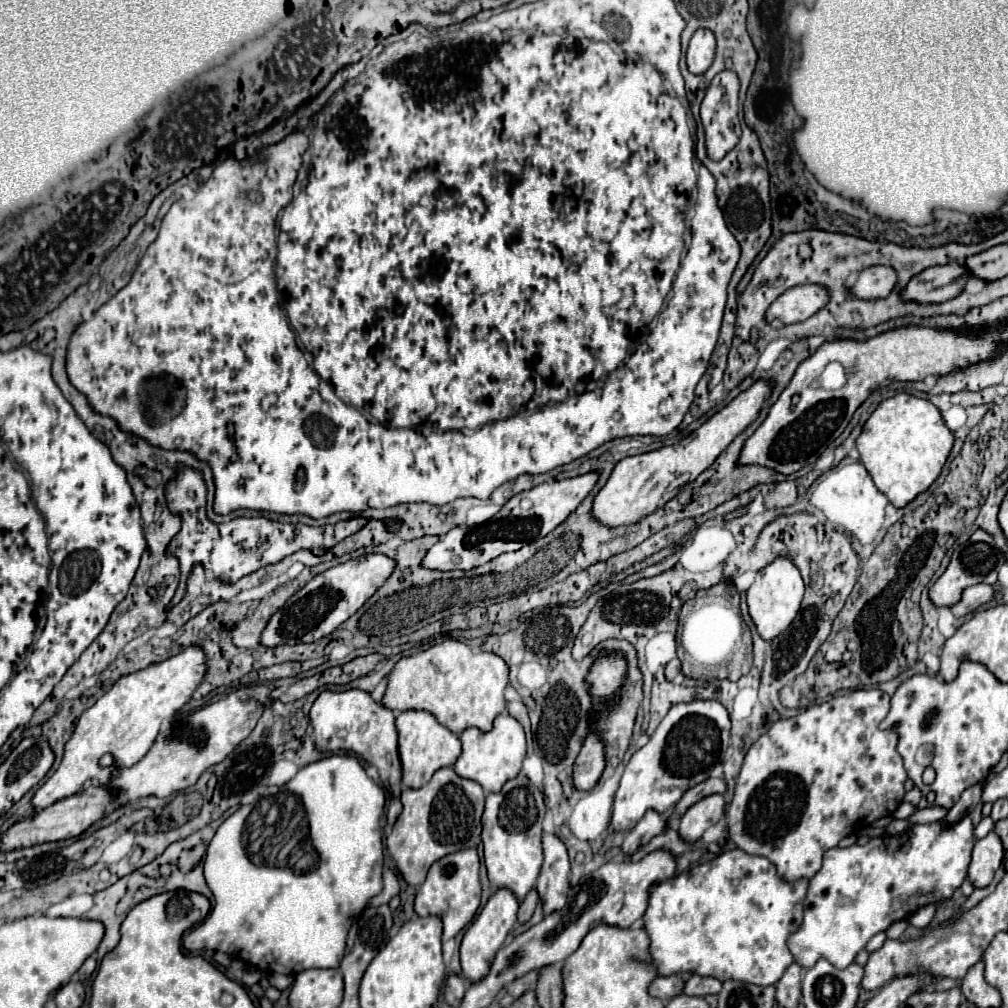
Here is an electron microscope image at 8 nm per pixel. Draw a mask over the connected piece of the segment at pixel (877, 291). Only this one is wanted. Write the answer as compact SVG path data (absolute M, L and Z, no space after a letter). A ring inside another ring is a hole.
M872 266L860 272L858 282L850 288L850 292L858 298L886 298L896 284L898 276L894 276L894 268Z

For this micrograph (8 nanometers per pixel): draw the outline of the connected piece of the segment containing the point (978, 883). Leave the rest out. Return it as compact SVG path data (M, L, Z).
M996 832L986 834L982 840L974 844L972 850L972 862L968 866L968 878L974 884L974 888L986 888L994 872L1000 868L1004 858L1004 846Z

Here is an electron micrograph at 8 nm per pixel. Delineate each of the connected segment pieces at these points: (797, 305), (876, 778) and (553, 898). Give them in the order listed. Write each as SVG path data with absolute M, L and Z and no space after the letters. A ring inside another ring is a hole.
M802 284L786 290L778 300L768 308L766 320L780 318L784 324L794 324L810 318L814 312L826 306L826 300L830 300L828 288L822 288L822 284Z
M870 688L870 690L854 690L852 694L844 694L844 696L834 696L822 704L814 704L814 706L808 706L806 710L802 710L800 714L796 716L790 716L790 718L782 718L778 722L774 722L770 726L770 730L766 734L762 734L754 744L752 748L748 750L746 758L744 758L744 766L742 766L742 772L736 780L736 790L734 790L734 798L732 802L728 804L726 808L726 816L728 816L728 830L730 830L730 840L740 848L744 850L746 854L756 854L756 856L766 856L774 866L776 866L776 872L782 880L786 882L794 882L794 880L800 880L800 878L812 878L818 868L822 866L822 856L826 850L838 846L838 842L850 834L856 834L858 830L870 826L872 822L876 822L878 818L882 816L890 816L898 804L902 802L904 798L904 782L906 782L906 770L902 766L902 758L900 754L896 752L896 742L898 742L898 736L896 732L892 730L880 730L880 722L886 718L890 710L890 696L878 688Z
M544 834L544 864L538 878L538 894L544 904L544 916L550 916L566 904L566 892L570 890L570 862L566 846L556 834Z

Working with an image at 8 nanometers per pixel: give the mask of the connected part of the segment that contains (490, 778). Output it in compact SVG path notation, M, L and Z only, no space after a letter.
M508 712L496 716L494 728L490 732L482 732L478 728L466 728L460 734L460 740L462 740L462 754L456 760L454 770L462 778L478 782L484 788L484 792L500 792L504 782L514 778L522 768L522 760L526 756L526 738L522 724Z

